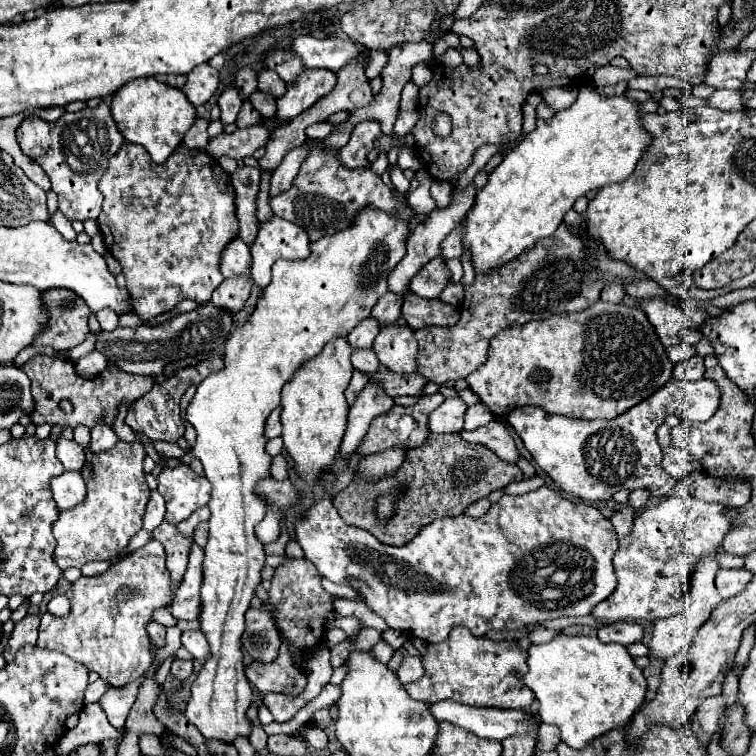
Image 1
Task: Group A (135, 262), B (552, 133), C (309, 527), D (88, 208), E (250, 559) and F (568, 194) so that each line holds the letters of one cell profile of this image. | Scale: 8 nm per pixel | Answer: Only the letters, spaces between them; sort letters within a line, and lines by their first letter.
A
B F
C
D
E

